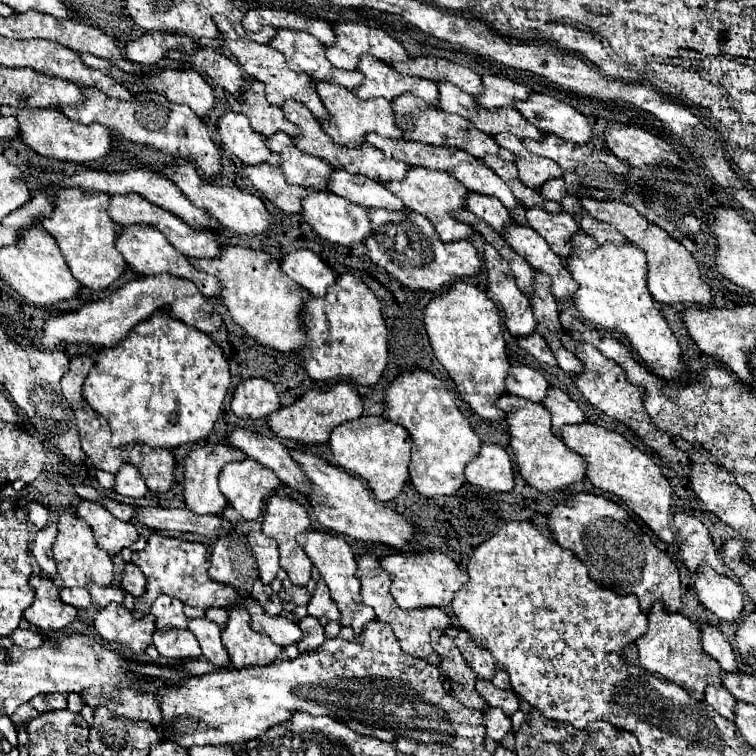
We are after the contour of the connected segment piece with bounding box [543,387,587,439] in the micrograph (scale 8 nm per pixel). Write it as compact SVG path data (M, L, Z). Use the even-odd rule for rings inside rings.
M551 387L547 393L547 399L543 401L543 405L549 409L549 413L553 415L553 433L561 437L561 429L565 425L581 425L583 421L587 421L585 411L561 389Z

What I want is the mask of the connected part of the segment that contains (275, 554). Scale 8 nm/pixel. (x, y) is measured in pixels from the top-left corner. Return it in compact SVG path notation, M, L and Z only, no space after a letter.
M249 533L249 547L253 551L253 557L259 565L259 577L265 585L269 585L279 571L279 547L275 539L263 535L263 533Z

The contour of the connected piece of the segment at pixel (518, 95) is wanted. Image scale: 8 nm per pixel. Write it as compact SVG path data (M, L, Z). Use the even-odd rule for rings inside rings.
M487 75L487 77L483 77L483 85L485 85L485 91L479 95L477 103L489 111L495 111L495 109L507 107L507 105L513 107L513 103L529 99L529 95L531 95L529 87L513 83L503 77Z

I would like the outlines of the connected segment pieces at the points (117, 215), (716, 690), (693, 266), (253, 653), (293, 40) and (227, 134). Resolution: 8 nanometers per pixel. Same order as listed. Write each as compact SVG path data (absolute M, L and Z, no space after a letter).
M113 195L111 197L111 205L109 205L109 215L113 217L115 223L119 223L121 227L131 227L131 225L147 225L147 227L155 227L161 233L167 235L169 243L181 251L185 257L195 257L195 259L215 259L221 253L221 243L215 235L215 231L211 229L195 229L187 223L183 223L183 219L179 219L177 215L169 213L167 209L161 209L153 203L149 203L147 199L143 199L141 195Z
M709 685L707 689L705 689L705 701L719 713L719 715L723 715L725 719L733 719L735 717L735 697L727 691L727 689L723 689L723 687L713 687L713 685Z
M583 197L581 205L591 213L591 217L613 225L619 233L623 233L627 237L627 241L631 241L635 247L641 247L647 253L647 269L649 269L647 285L649 285L649 291L655 301L659 301L663 305L683 305L685 309L699 307L699 305L709 307L713 303L713 291L703 281L699 265L693 259L693 255L679 241L671 239L663 229L659 229L657 225L653 225L645 217L641 217L635 207L631 207L623 201L599 203L599 201L593 201L591 197Z
M233 607L223 629L223 647L227 649L235 669L271 665L281 655L281 647L267 635L251 629L251 615L245 607Z
M279 29L279 33L269 45L285 55L293 71L307 73L315 81L335 83L345 89L357 89L363 83L363 73L333 67L325 57L325 45L321 45L319 39L309 33Z
M229 111L227 115L223 115L219 119L219 135L223 145L245 165L279 165L279 155L267 149L267 137L255 133L249 125L249 119L241 113Z

